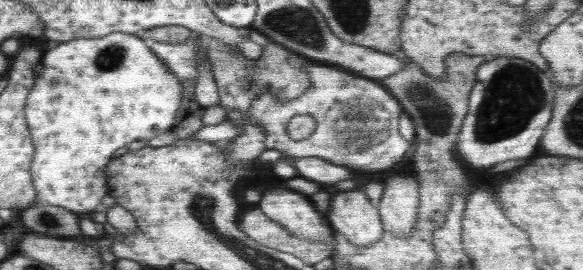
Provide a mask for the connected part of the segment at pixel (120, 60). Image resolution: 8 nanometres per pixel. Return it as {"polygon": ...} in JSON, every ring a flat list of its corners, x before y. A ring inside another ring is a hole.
{"polygon":[[113,32,102,38,79,38,50,46,50,50,45,52,42,57,38,76,36,76,34,86,30,89,26,97,23,109,30,137,32,137,32,143,34,143,35,153,30,165,30,177,32,177,32,185,36,189,38,200,44,200,50,205,66,208,79,217,90,218,94,211,100,209,102,197,108,191,106,189,106,181,104,181,106,179,104,169,108,166,106,163,112,160,112,157,110,157,112,153,126,145,145,143,153,137,158,137,164,131,170,130,172,124,175,124,175,115,178,113,180,105,182,105,183,89,181,88,181,84,183,82,184,78,176,77,174,73,171,73,167,69,162,61,158,60,156,55,153,55,153,52,148,49,145,40,142,39,140,34]]}

